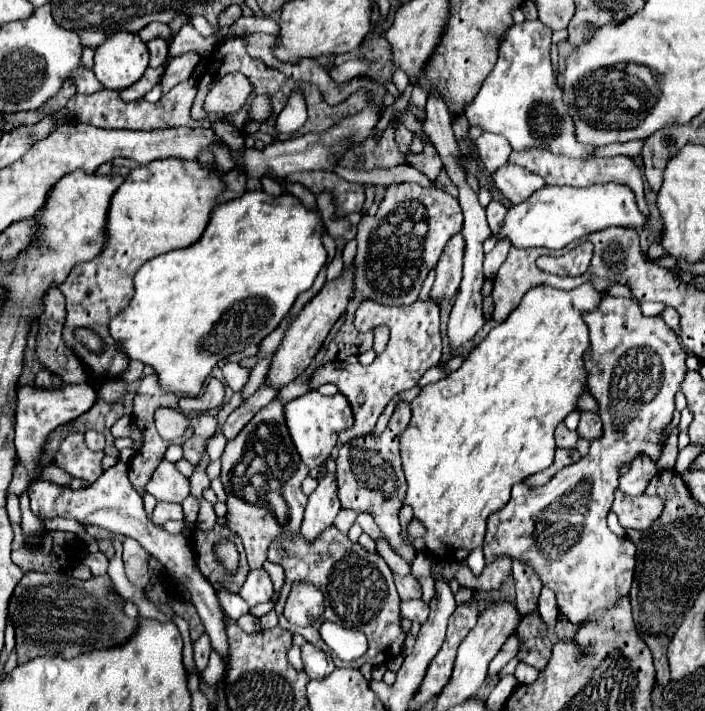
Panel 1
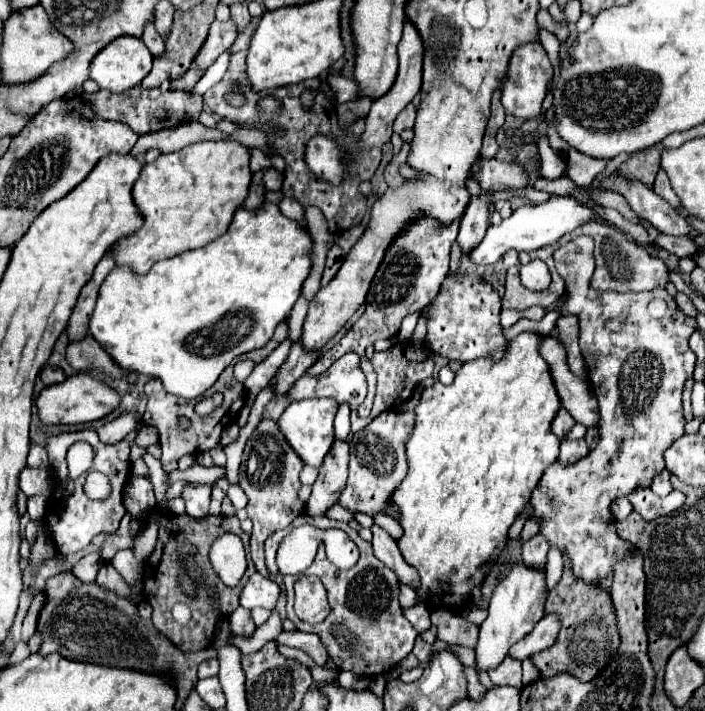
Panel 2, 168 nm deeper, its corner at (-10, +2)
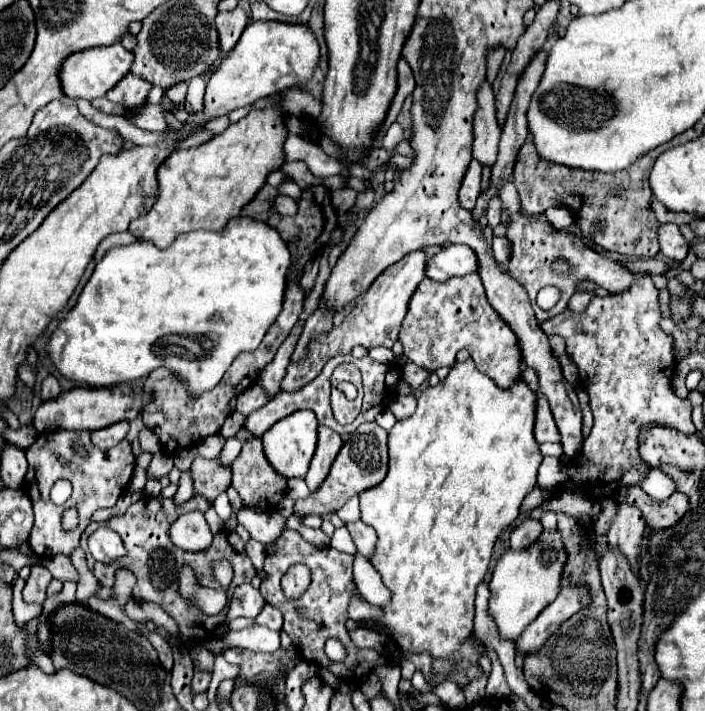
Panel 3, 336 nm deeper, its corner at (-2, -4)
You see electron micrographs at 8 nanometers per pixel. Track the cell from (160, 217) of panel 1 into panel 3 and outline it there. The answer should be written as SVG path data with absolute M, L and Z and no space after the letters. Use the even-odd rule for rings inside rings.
M274 104L264 110L250 110L246 118L230 124L228 130L196 148L172 152L156 172L156 202L146 216L130 224L128 232L136 240L148 240L158 248L168 248L180 234L192 230L222 230L254 198L254 192L262 188L266 174L280 168L284 160L284 138L282 112Z

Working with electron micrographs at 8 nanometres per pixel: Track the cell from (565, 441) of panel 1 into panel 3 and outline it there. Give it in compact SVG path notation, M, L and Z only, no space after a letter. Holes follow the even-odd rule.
M538 394L538 404L536 404L536 426L534 426L534 436L536 440L542 442L560 442L560 432L554 422L554 416L550 412L548 400Z

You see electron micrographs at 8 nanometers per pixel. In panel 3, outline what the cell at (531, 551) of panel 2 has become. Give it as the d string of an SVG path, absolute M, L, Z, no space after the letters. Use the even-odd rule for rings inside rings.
M524 520L510 536L510 546L512 550L526 550L530 548L530 544L534 544L534 540L538 540L538 536L542 534L542 524L538 520Z

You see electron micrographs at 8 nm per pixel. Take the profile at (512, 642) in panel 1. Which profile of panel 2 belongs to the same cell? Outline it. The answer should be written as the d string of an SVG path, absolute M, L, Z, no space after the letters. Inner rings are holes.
M546 614L528 636L524 636L520 642L516 642L510 648L510 656L524 660L524 658L530 658L532 654L538 654L550 648L558 638L558 630L560 630L558 614Z

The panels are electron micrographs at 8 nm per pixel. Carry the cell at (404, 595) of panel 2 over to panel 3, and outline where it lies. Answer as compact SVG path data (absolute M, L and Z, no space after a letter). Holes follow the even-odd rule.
M358 554L354 560L354 580L356 580L360 594L370 604L386 606L392 600L392 592L384 586L376 568L370 564L370 560L366 560L364 556L358 556Z

